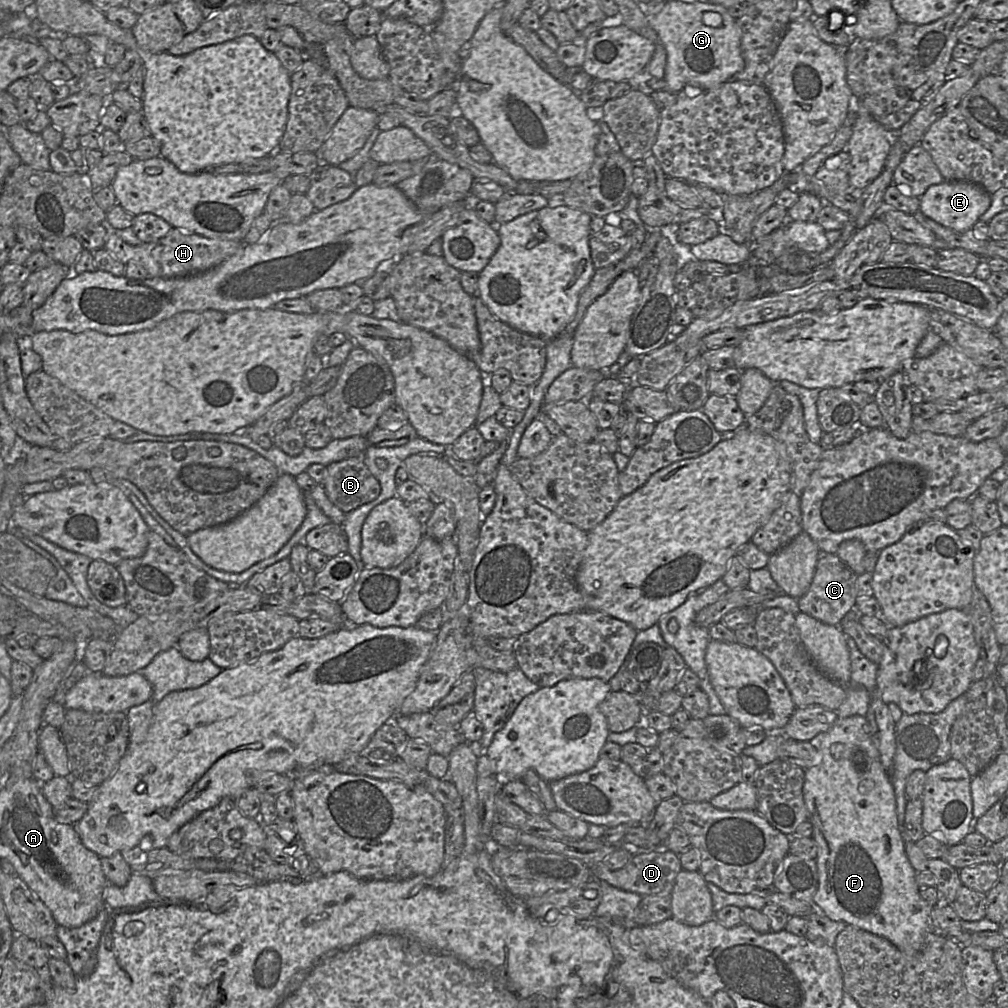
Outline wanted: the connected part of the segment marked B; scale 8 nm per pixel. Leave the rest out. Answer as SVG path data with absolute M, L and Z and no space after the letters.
M358 457L327 465L321 485L329 501L345 514L373 501L380 493L379 482Z

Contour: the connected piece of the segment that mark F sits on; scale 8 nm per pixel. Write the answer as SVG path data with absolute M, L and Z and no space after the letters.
M854 715L843 719L837 719L833 726L824 733L822 739L818 739L818 764L805 769L803 784L803 800L808 812L808 820L812 824L812 836L817 846L817 874L818 886L813 896L813 906L826 915L829 919L836 922L844 922L847 925L855 926L864 931L881 936L889 940L900 951L905 954L913 955L923 948L927 934L932 930L930 915L935 906L930 905L919 895L920 888L915 881L916 871L911 866L905 850L904 840L901 836L896 814L896 800L894 787L891 777L884 769L880 761L877 748L872 743L869 736L869 726L865 716Z

